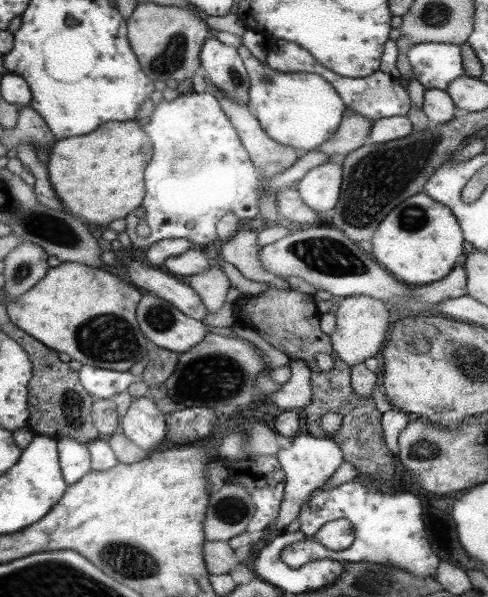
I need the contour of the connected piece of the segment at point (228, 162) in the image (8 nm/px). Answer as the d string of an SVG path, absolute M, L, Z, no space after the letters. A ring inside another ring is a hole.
M208 91L179 94L172 101L162 99L154 105L141 128L152 142L152 160L144 170L146 196L139 206L139 213L125 217L125 232L132 250L138 248L142 252L146 252L150 244L170 238L190 239L193 244L208 245L215 238L216 222L226 212L236 214L238 219L257 218L256 199L260 189L288 189L311 168L337 160L318 150L308 151L284 172L264 178L262 170L254 168L222 107ZM140 219L149 228L147 237L135 233ZM188 222L192 224L190 228L186 226Z

